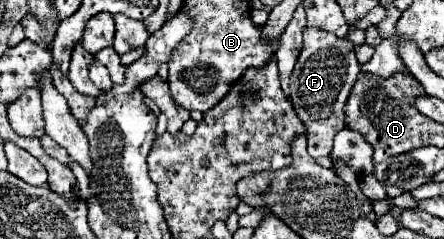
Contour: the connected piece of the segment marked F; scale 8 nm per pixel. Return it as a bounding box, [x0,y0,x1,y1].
[290,27,360,159]

